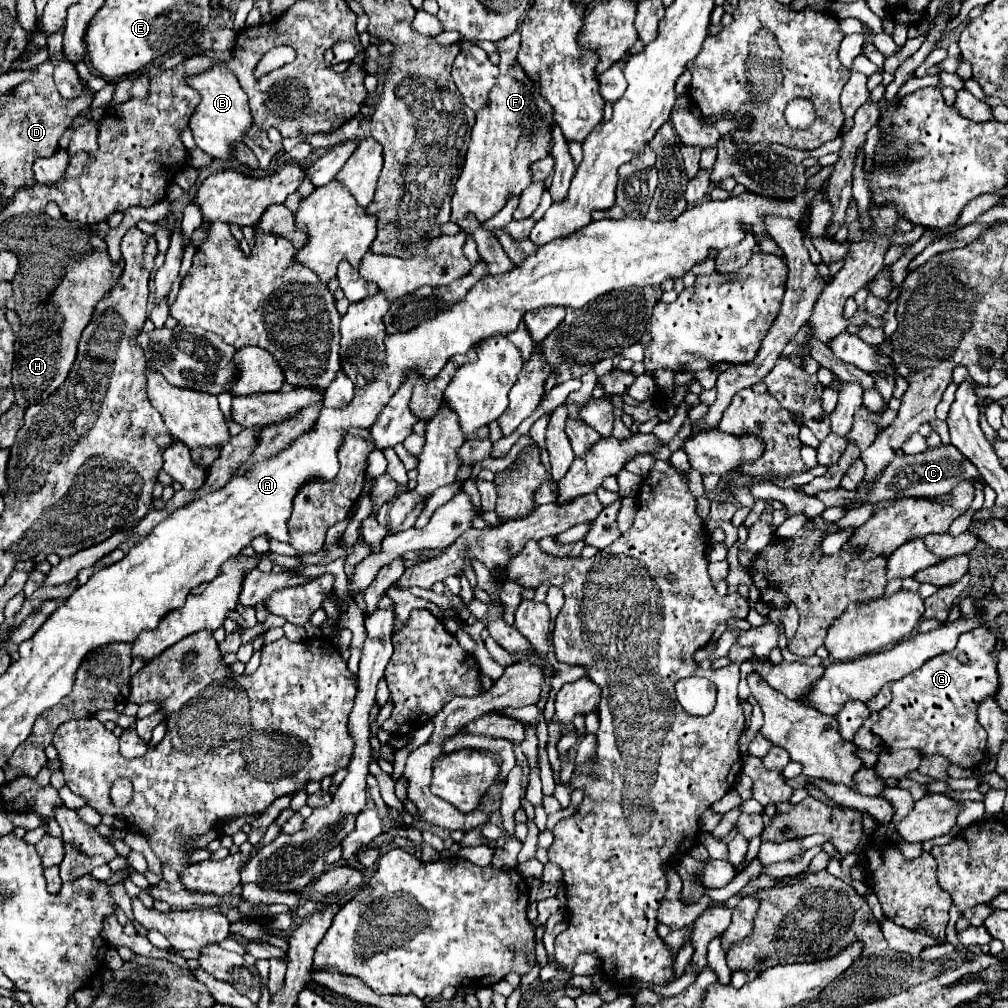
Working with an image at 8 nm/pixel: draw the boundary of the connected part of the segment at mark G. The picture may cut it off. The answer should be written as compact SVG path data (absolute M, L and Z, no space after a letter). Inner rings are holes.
M974 628L960 636L958 646L952 652L930 658L920 670L896 680L892 684L892 702L882 708L880 720L872 726L872 732L880 736L890 750L914 748L920 754L940 752L950 758L952 764L976 768L986 750L976 708L986 696L994 696L998 688L996 660L990 656L994 644L996 638L988 628ZM960 652L968 654L968 664L956 660L956 654Z

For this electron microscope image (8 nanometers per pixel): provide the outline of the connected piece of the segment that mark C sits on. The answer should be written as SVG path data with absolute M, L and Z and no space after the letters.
M940 444L932 450L924 450L914 456L896 456L880 474L876 480L872 492L870 492L870 502L878 500L888 500L888 498L904 498L904 496L914 496L914 498L934 498L938 494L950 492L956 484L964 480L976 480L980 478L980 472L974 464L956 450L952 444Z

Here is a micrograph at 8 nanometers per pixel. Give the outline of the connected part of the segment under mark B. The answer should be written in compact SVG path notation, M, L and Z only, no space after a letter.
M214 66L198 76L188 78L188 84L200 92L202 100L190 118L190 130L194 134L196 146L208 152L214 160L228 164L234 160L236 144L240 144L246 132L252 128L252 116L248 106L248 96L242 90L236 74L226 72L226 66Z

